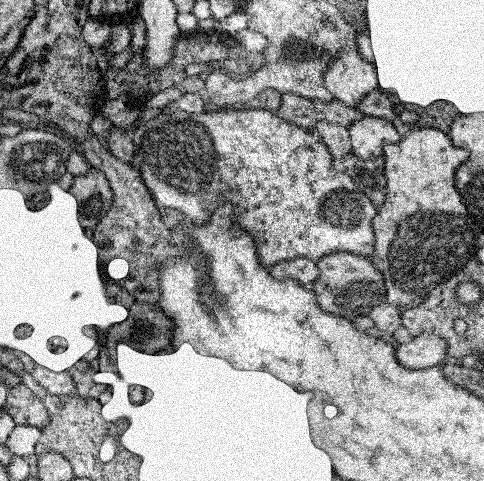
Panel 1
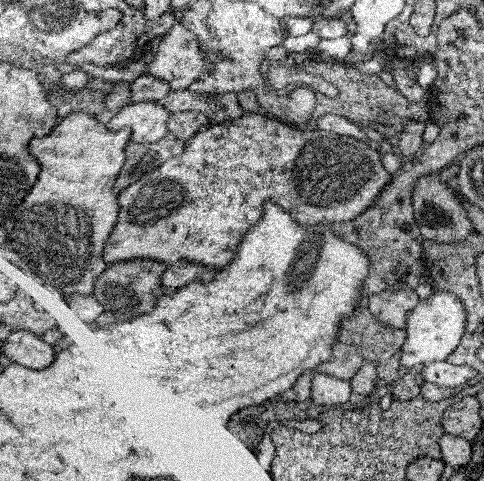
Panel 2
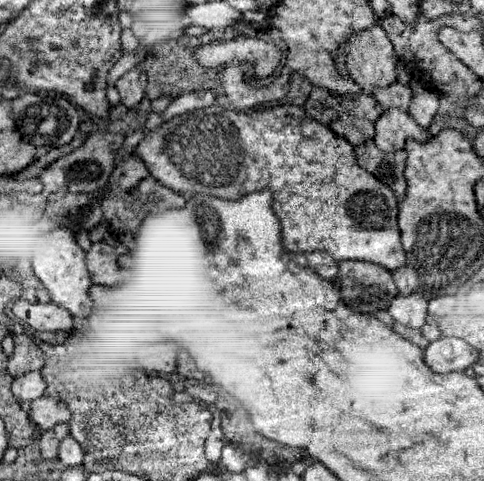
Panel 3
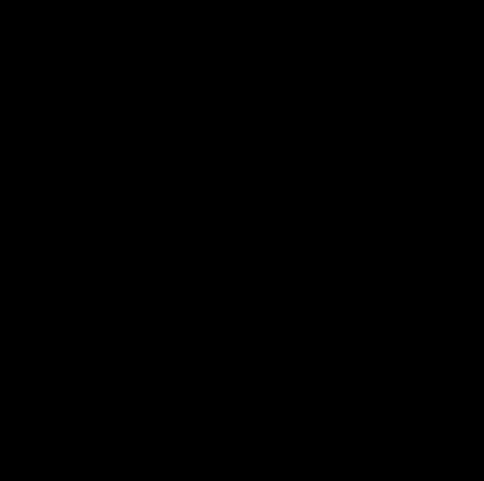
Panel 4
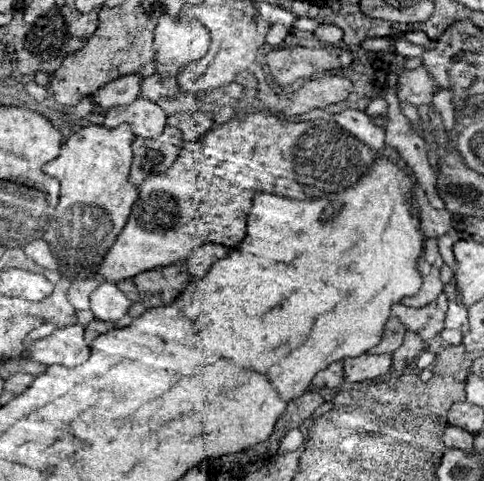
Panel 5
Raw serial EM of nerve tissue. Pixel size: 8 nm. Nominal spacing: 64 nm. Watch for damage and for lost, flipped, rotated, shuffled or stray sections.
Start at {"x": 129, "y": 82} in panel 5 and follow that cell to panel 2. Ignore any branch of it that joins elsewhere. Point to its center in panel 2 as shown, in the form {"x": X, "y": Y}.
{"x": 119, "y": 96}

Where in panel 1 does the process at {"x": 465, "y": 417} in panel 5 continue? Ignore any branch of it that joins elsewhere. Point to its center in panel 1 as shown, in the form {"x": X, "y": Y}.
{"x": 53, "y": 468}

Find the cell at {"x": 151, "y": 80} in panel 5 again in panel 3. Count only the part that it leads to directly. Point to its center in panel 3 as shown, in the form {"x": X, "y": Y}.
{"x": 398, "y": 97}

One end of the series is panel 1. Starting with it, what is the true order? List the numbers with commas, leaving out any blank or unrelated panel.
1, 2, 3, 5

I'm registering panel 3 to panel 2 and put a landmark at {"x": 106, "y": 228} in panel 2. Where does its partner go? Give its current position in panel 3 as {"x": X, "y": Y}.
{"x": 403, "y": 234}

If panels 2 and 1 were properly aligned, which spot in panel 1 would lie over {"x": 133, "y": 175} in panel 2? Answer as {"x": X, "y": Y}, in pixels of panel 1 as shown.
{"x": 370, "y": 184}

